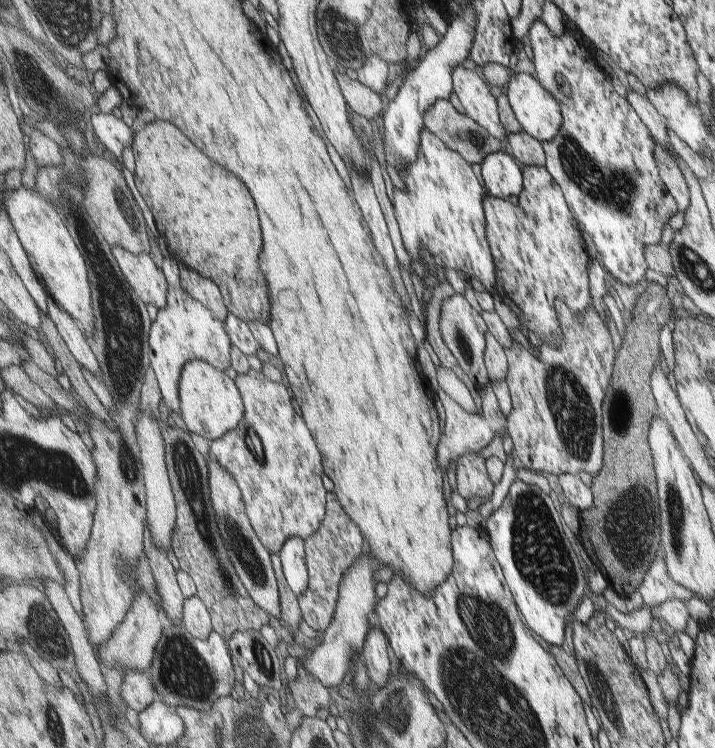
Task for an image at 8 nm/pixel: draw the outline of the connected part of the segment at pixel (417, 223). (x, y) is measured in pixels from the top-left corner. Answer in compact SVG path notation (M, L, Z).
M423 128L414 160L396 173L405 191L393 187L392 209L411 263L419 262L419 246L423 246L431 256L440 258L444 268L461 271L467 281L473 276L488 293L495 293L495 266L486 238L483 190L467 161Z

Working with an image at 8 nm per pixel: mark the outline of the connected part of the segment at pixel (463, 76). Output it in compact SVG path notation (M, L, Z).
M455 65L451 71L452 90L457 95L465 114L484 128L498 141L506 136L501 124L496 100L493 98L487 82L477 76L473 70Z

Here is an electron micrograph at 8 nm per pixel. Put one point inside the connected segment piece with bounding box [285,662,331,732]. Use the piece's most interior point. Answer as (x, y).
(310, 694)

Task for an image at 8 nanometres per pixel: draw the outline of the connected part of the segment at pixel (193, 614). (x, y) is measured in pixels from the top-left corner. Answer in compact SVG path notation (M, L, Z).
M193 596L193 598L185 599L185 608L183 610L183 626L195 638L207 640L213 634L214 629L213 618L209 608L207 608L207 604L199 596Z

